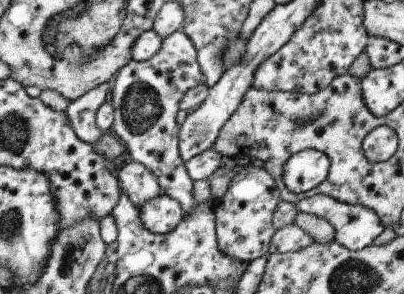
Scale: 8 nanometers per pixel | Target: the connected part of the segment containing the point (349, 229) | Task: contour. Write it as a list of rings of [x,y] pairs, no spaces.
[[[318,194],[296,203],[299,212],[305,212],[325,218],[335,228],[336,240],[349,250],[363,250],[371,246],[379,234],[385,230],[385,224],[375,210],[335,200],[327,194]]]

